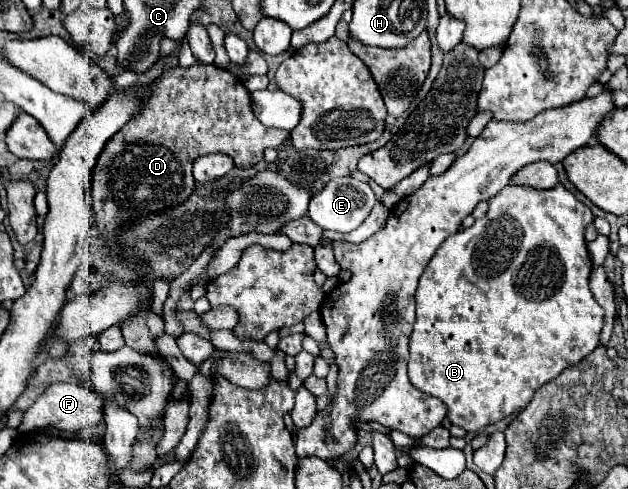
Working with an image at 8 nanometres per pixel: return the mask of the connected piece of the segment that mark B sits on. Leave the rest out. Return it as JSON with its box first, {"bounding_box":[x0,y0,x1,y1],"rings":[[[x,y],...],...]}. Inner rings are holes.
{"bounding_box":[409,184,603,432],"rings":[[[507,184],[499,194],[495,194],[489,200],[487,216],[481,220],[475,220],[471,228],[461,228],[457,234],[449,236],[441,248],[435,252],[431,262],[427,264],[417,292],[417,320],[413,324],[413,334],[409,342],[409,378],[411,382],[421,390],[429,392],[431,396],[437,396],[447,404],[447,418],[455,424],[465,428],[467,432],[477,432],[489,424],[495,424],[509,414],[525,408],[533,394],[547,384],[549,380],[557,378],[567,366],[577,364],[585,356],[589,356],[599,346],[599,332],[603,328],[603,308],[595,302],[591,290],[589,290],[589,274],[593,270],[593,264],[589,260],[589,250],[585,242],[585,228],[593,222],[591,208],[585,206],[573,192],[569,192],[565,186],[555,186],[551,190],[539,190],[527,184]]]}

